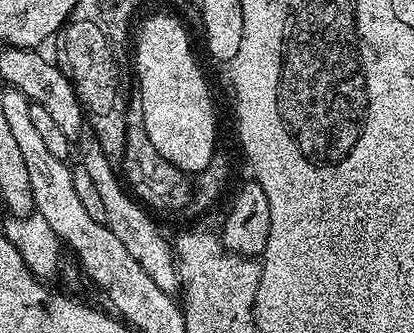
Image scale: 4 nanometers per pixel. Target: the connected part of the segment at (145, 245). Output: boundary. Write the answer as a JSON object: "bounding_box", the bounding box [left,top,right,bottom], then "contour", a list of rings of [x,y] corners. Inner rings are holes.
{"bounding_box":[81,144,179,292],"contour":[[[94,144],[88,146],[88,150],[81,158],[81,165],[85,168],[85,172],[89,172],[93,184],[97,184],[97,193],[105,203],[105,216],[107,217],[105,225],[113,232],[113,236],[117,236],[117,240],[121,240],[121,244],[125,244],[129,256],[133,256],[133,260],[137,260],[137,264],[141,264],[141,268],[145,268],[145,272],[153,276],[153,284],[157,284],[157,288],[168,292],[174,291],[179,286],[179,272],[172,243],[166,242],[155,231],[150,218],[152,215],[128,193],[124,183],[117,177],[116,167],[111,166],[109,160],[105,160],[99,147]],[[115,174],[117,179],[115,179]]]}

